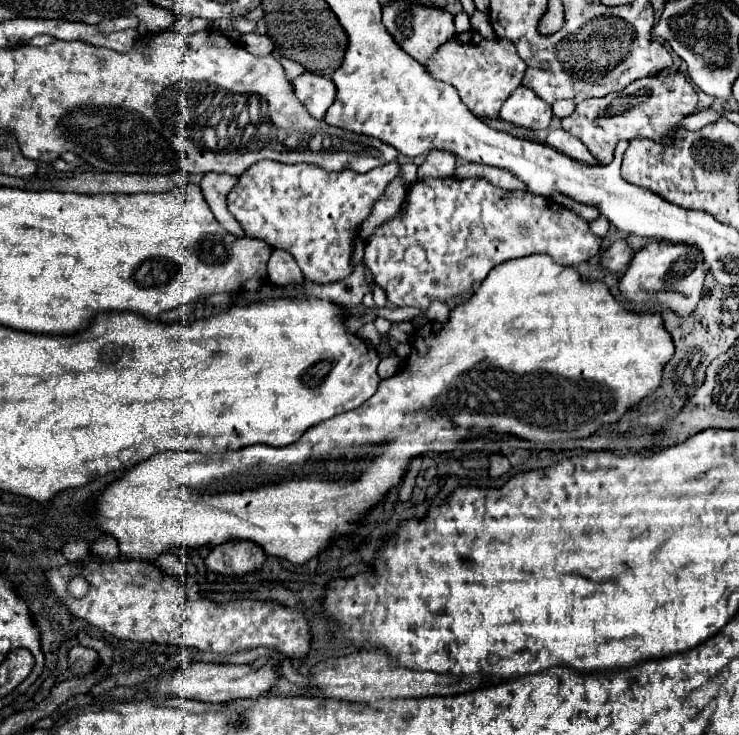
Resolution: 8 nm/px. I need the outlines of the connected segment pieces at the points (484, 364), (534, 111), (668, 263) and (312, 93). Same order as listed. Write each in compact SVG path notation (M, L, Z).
M528 255L516 261L508 261L498 265L488 273L480 289L472 295L470 301L458 305L446 323L429 321L424 329L418 329L412 341L412 353L404 365L404 369L390 377L384 379L378 387L378 391L360 405L360 409L352 409L348 413L342 413L340 417L332 417L328 421L322 421L320 425L308 429L304 437L300 437L294 445L288 447L268 447L268 445L252 445L246 449L240 449L238 453L226 453L226 455L198 455L198 453L160 453L154 455L148 461L138 463L130 471L124 473L122 479L112 483L108 489L102 491L102 495L96 501L96 523L102 533L110 533L118 539L120 553L128 559L144 559L144 561L156 561L160 553L164 553L168 547L202 547L202 545L220 545L228 539L250 539L256 541L264 553L284 557L296 565L306 563L314 555L318 555L334 535L344 535L350 533L360 517L380 501L382 495L390 491L402 477L406 463L416 457L416 455L426 455L430 451L446 453L456 449L456 441L464 439L468 429L472 427L474 431L484 431L484 429L494 429L500 433L514 433L518 437L536 441L536 443L546 443L546 441L560 441L560 439L570 439L570 437L588 437L592 431L596 431L602 425L616 423L626 409L636 405L642 397L650 395L656 391L662 379L662 367L666 361L672 357L674 345L670 335L666 333L662 319L658 315L632 315L626 311L618 301L612 299L610 291L606 289L604 283L594 281L594 283L580 283L580 275L572 267L562 267L558 263L550 263L546 255Z
M518 87L500 109L500 117L518 127L548 127L552 119L552 107L540 101L528 87Z
M652 241L632 255L630 265L620 279L620 295L626 303L634 305L654 303L660 307L668 307L672 313L684 319L690 317L690 313L700 301L706 269L708 267L702 255L694 247Z
M302 73L290 81L294 87L296 97L308 109L314 119L322 119L324 113L330 109L332 101L336 99L336 85L326 75L316 73Z

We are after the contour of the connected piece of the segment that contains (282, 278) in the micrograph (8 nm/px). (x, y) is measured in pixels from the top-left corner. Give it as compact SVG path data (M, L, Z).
M274 249L268 261L268 281L282 287L296 287L304 289L304 275L296 265L292 253L284 249Z

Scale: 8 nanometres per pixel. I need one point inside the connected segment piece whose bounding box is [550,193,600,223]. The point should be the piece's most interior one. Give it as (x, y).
(586, 212)

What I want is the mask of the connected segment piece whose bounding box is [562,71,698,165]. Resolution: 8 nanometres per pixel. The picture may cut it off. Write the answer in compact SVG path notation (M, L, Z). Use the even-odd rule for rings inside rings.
M680 71L658 73L656 77L644 77L628 85L622 93L610 93L608 97L594 97L576 105L574 113L562 119L562 129L578 137L590 153L604 165L614 159L614 147L620 139L646 137L662 145L672 145L680 123L696 111L698 93Z

